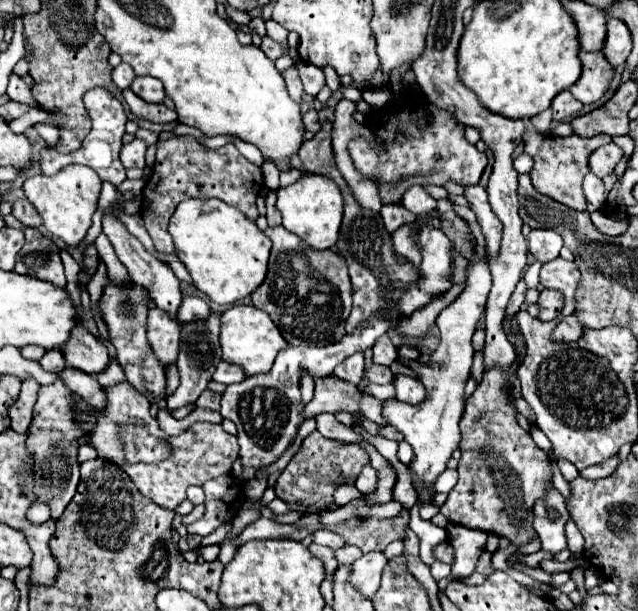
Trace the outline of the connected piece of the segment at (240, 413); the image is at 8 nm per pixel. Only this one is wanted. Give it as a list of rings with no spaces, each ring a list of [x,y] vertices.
[[[369,321],[369,325],[363,325],[363,329],[357,329],[357,333],[347,335],[345,341],[339,341],[337,345],[287,347],[277,353],[277,359],[271,371],[261,375],[249,375],[241,383],[229,385],[221,399],[221,415],[225,419],[231,419],[237,425],[241,465],[255,467],[255,469],[267,467],[275,463],[297,437],[297,429],[303,423],[303,409],[305,409],[305,405],[295,405],[295,391],[299,389],[301,369],[307,369],[309,373],[325,377],[333,373],[333,369],[349,355],[371,349],[373,343],[385,331],[389,331],[389,325],[385,325],[385,321]]]

